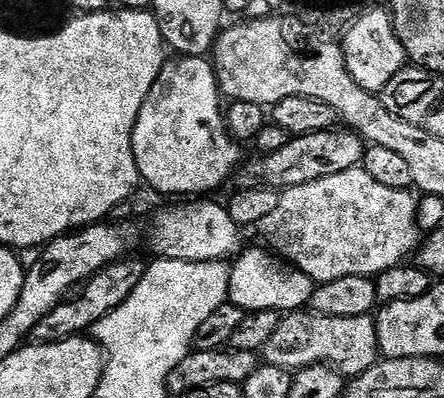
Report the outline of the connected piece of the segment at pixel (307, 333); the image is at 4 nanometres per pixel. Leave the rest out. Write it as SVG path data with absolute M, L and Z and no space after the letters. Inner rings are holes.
M297 310L287 313L281 319L278 330L270 337L270 342L262 349L263 363L285 368L287 372L297 373L302 368L315 364L325 364L345 378L361 376L370 366L381 359L378 346L376 321L371 315L354 318L334 318L318 316L311 310Z

